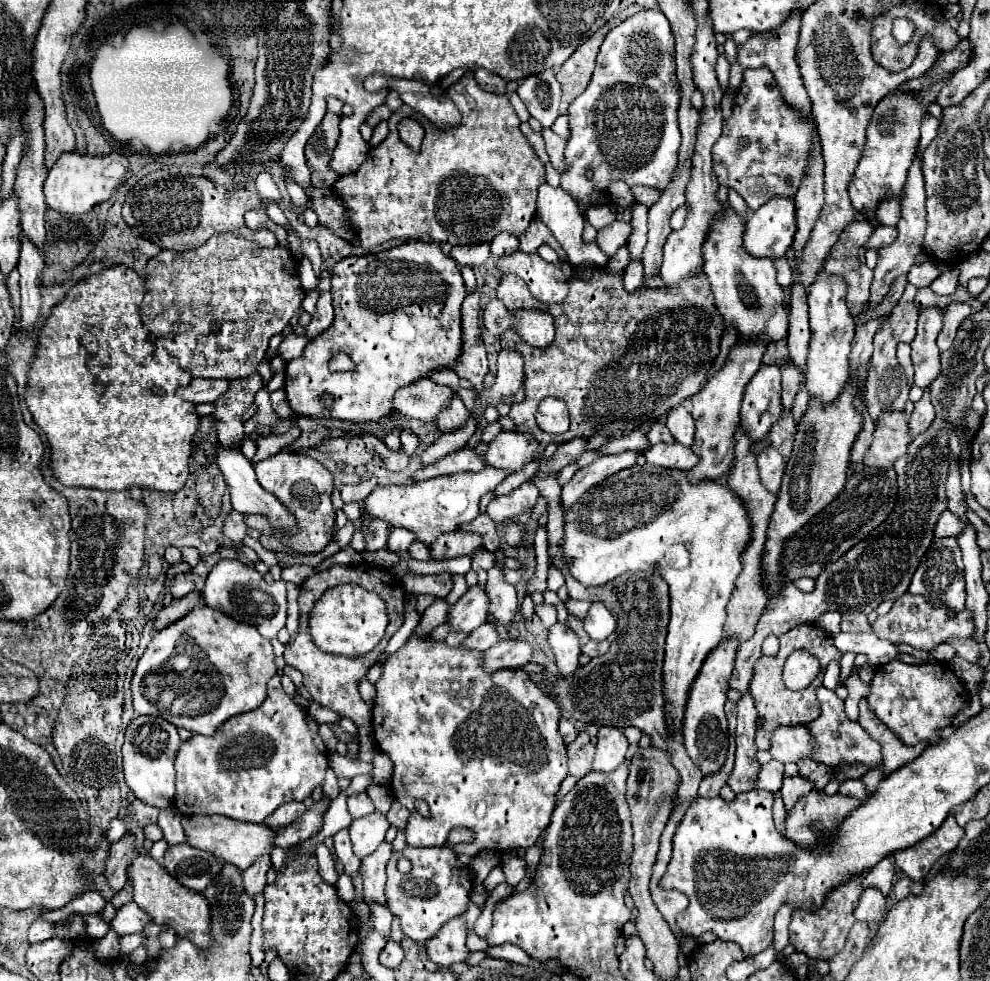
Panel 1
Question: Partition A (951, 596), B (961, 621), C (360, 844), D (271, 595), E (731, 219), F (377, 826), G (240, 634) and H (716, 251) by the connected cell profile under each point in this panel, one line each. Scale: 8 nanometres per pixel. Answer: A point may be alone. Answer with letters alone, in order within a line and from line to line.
A
B
C F
D
E H
G

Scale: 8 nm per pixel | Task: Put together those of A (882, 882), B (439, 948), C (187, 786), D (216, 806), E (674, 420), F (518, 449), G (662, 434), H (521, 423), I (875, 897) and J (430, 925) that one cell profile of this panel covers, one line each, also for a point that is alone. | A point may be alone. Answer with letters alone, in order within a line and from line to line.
A
B
C D
E
F
G
H
I
J

